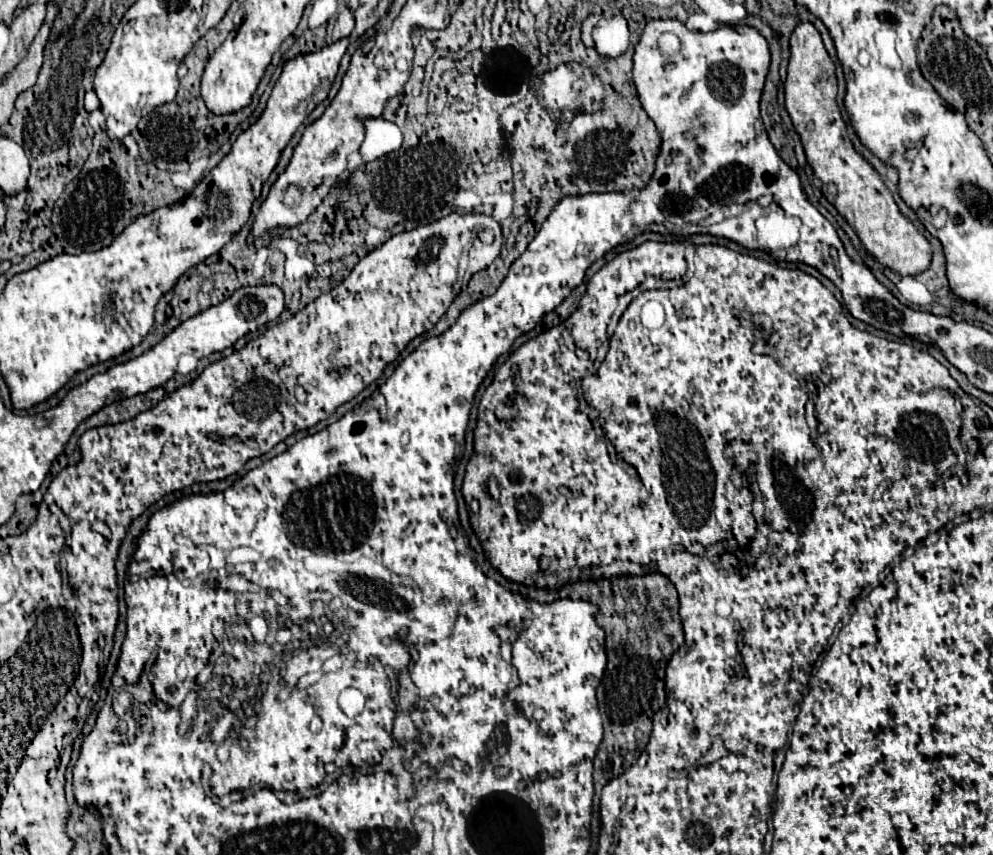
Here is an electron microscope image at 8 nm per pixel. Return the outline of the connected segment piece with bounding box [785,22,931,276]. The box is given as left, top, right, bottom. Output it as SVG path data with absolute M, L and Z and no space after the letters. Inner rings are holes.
M803 22L793 30L789 46L791 56L785 80L785 108L789 112L795 132L801 138L813 174L825 186L837 186L837 194L827 196L827 200L849 222L865 250L875 260L901 276L921 274L931 264L931 244L927 242L924 234L913 226L913 222L899 212L891 192L873 170L873 166L853 150L853 144L847 136L847 126L837 106L835 64L831 62L821 42L821 34L811 22Z

